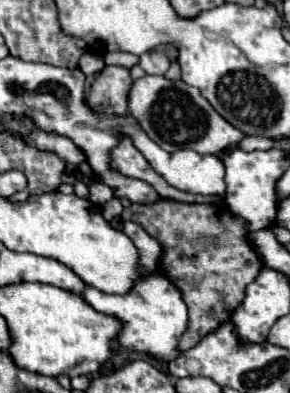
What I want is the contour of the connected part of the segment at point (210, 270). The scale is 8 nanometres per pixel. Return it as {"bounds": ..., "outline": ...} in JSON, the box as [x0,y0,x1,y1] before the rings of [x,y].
{"bounds":[121,199,263,351],"outline":[[[157,199],[153,203],[131,203],[121,217],[123,221],[139,223],[163,245],[161,267],[189,307],[189,327],[179,343],[181,351],[195,347],[201,337],[225,323],[243,301],[245,287],[263,269],[261,257],[247,237],[247,223],[231,215],[225,201],[207,205]]]}

